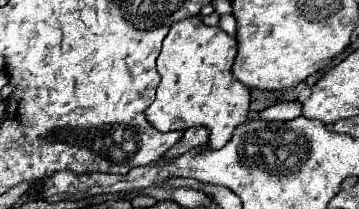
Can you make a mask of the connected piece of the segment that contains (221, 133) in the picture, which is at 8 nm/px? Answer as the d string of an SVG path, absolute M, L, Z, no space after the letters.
M201 16L175 22L165 36L161 54L157 58L161 84L157 88L155 102L147 108L149 124L159 132L207 126L211 130L207 146L225 146L233 130L247 120L249 112L249 88L231 72L235 54L237 40L225 34L221 28L203 24Z

